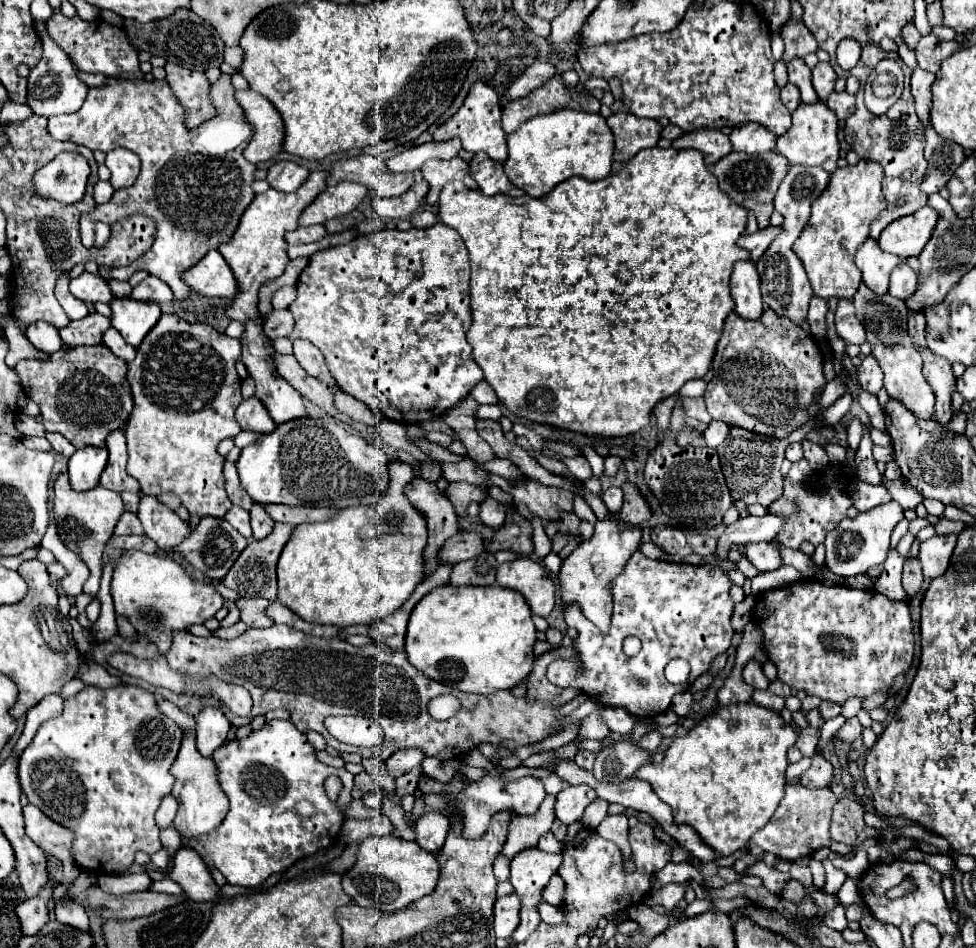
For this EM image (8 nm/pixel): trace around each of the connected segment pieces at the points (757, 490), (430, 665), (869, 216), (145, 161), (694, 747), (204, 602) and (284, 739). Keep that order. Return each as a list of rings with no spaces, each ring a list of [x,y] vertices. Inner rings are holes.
[[[806,425],[797,428],[787,439],[771,439],[771,437],[755,435],[741,427],[731,427],[725,441],[717,447],[731,497],[735,501],[737,499],[743,501],[745,505],[759,503],[763,507],[769,507],[775,499],[779,499],[779,495],[783,493],[783,477],[779,473],[779,467],[781,461],[785,459],[785,449],[791,441],[803,441],[811,430],[812,426]]]
[[[499,585],[453,587],[429,591],[413,609],[405,653],[427,677],[465,693],[491,695],[497,689],[513,689],[533,669],[535,625],[523,595]]]
[[[859,161],[855,167],[837,169],[831,173],[827,189],[813,203],[811,219],[793,243],[793,251],[803,261],[817,297],[853,299],[861,283],[861,271],[855,265],[855,251],[863,239],[869,237],[869,225],[887,207],[881,193],[881,179],[883,169],[877,163]]]
[[[223,73],[211,85],[211,99],[215,99],[219,115],[205,121],[199,129],[185,129],[183,107],[175,101],[167,81],[125,81],[109,77],[101,87],[89,89],[77,113],[49,119],[49,133],[59,141],[73,141],[91,151],[99,149],[104,153],[125,147],[141,159],[141,173],[135,185],[115,191],[109,203],[97,205],[93,211],[81,215],[81,223],[117,223],[125,215],[147,213],[157,223],[153,247],[131,265],[99,267],[103,279],[127,281],[135,271],[147,269],[171,287],[175,299],[185,299],[191,289],[181,279],[183,269],[189,269],[203,259],[207,251],[231,239],[243,211],[255,197],[251,189],[255,165],[243,157],[253,127],[235,101],[231,75]]]
[[[753,701],[717,707],[713,715],[699,721],[687,735],[673,739],[661,765],[641,765],[639,771],[635,771],[635,777],[651,783],[659,799],[663,799],[673,809],[675,823],[687,823],[695,827],[709,847],[715,847],[715,851],[727,857],[743,849],[753,833],[763,829],[773,817],[785,791],[785,769],[789,765],[787,749],[795,745],[795,741],[795,729],[785,723],[777,711],[765,709]]]
[[[123,551],[113,563],[111,595],[115,611],[123,613],[137,633],[147,635],[157,645],[159,653],[169,651],[173,631],[211,619],[225,603],[211,585],[193,583],[173,559],[159,557],[157,553],[147,555],[143,551]]]
[[[267,721],[259,731],[253,731],[245,739],[235,737],[225,741],[219,749],[213,751],[213,759],[219,767],[219,783],[231,801],[231,809],[215,831],[197,839],[183,837],[181,843],[197,851],[205,865],[219,869],[229,885],[257,887],[269,875],[289,869],[295,861],[313,855],[319,849],[327,849],[337,839],[345,821],[345,807],[351,803],[353,775],[347,769],[335,769],[321,763],[315,757],[315,749],[307,741],[305,733],[301,733],[291,721]],[[329,775],[337,775],[343,781],[337,803],[329,801],[323,787]]]

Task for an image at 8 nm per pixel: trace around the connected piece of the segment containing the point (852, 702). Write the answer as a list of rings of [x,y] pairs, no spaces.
[[[857,697],[849,698],[843,705],[842,705],[842,712],[841,714],[846,718],[851,718],[857,715],[857,713],[862,708],[863,699],[859,699]]]

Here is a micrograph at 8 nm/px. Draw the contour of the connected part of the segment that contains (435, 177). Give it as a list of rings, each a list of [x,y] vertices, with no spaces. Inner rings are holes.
[[[453,157],[451,161],[439,161],[439,159],[429,159],[423,167],[421,173],[425,181],[429,183],[429,193],[425,201],[429,205],[435,205],[439,201],[439,193],[445,183],[449,181],[463,181],[469,189],[477,189],[475,179],[469,175],[469,163],[465,163],[461,157]]]

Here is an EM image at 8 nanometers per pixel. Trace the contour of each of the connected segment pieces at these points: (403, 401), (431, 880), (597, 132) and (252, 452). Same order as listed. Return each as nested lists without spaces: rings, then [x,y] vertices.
[[[437,223],[437,225],[427,227],[427,229],[415,229],[415,227],[411,227],[407,231],[383,229],[383,231],[377,231],[377,233],[371,233],[371,235],[359,235],[357,239],[353,239],[347,245],[329,247],[329,249],[313,253],[309,257],[309,265],[303,269],[303,273],[299,275],[299,281],[297,281],[297,299],[289,307],[289,311],[293,311],[293,319],[295,319],[295,327],[289,335],[289,339],[291,341],[293,339],[311,341],[325,355],[329,371],[335,377],[335,381],[339,383],[341,391],[359,399],[359,401],[363,401],[377,415],[383,415],[391,421],[399,421],[403,425],[421,423],[425,419],[441,417],[447,409],[451,409],[455,403],[459,403],[459,399],[467,397],[469,391],[483,379],[483,371],[477,367],[475,359],[471,357],[473,347],[465,339],[467,329],[471,325],[469,271],[471,271],[469,251],[467,251],[463,239],[459,237],[459,233],[451,227],[447,227],[445,223]]]
[[[385,835],[369,837],[361,843],[357,863],[343,875],[343,889],[361,907],[375,907],[383,913],[393,913],[409,903],[429,895],[439,879],[437,857],[415,841],[405,841],[403,837]]]
[[[561,109],[549,115],[529,119],[517,131],[507,135],[509,157],[505,171],[511,183],[531,197],[547,195],[557,183],[569,177],[583,177],[587,181],[605,179],[613,163],[613,139],[605,119],[599,113],[585,113]]]
[[[291,419],[241,451],[237,471],[255,503],[351,507],[377,503],[389,489],[387,455],[361,435],[345,431],[339,421]]]

